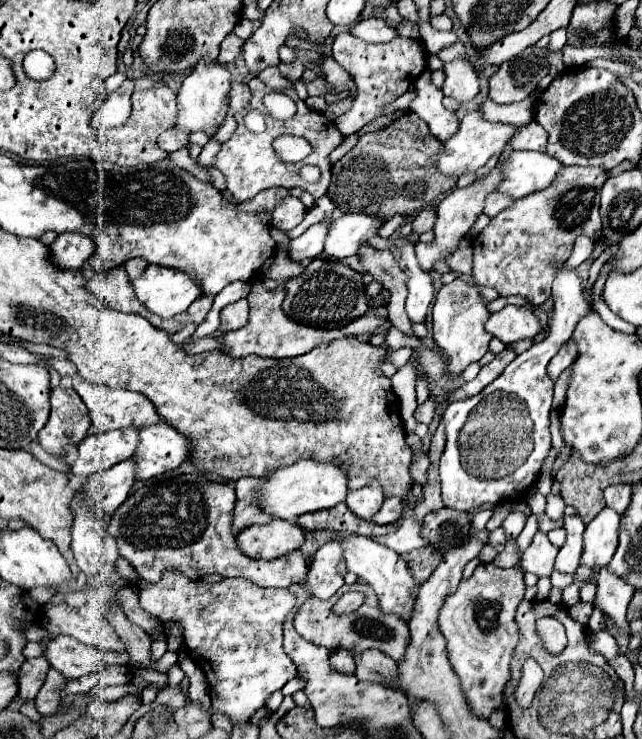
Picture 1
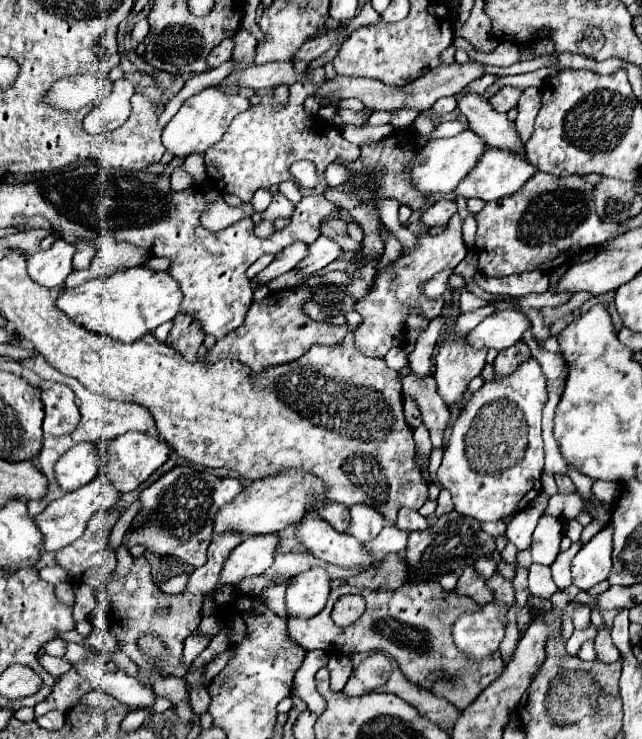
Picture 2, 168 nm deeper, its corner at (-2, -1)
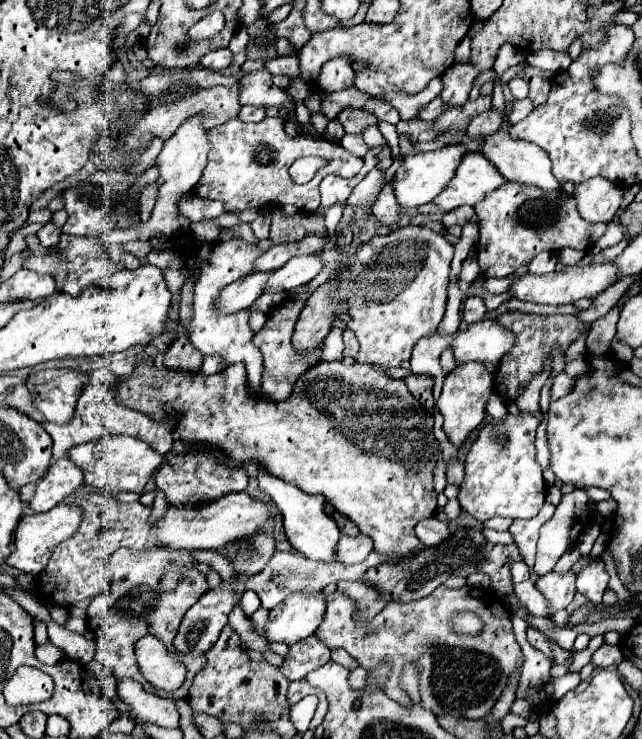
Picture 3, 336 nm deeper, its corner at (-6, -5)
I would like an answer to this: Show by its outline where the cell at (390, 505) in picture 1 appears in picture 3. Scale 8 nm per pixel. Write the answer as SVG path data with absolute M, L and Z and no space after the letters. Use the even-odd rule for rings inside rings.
M424 518L422 522L418 522L416 526L416 536L420 538L420 542L424 546L436 546L442 540L446 540L450 536L450 530L446 526L446 522L440 522L438 518Z

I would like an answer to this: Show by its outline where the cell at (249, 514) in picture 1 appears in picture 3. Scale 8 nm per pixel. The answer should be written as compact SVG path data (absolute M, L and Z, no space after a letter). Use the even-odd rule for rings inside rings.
M128 548L116 550L114 556L110 558L112 588L108 590L108 594L100 594L90 602L88 620L92 620L92 628L96 630L94 632L96 634L94 640L98 644L96 660L102 662L104 666L108 666L116 678L132 678L132 680L140 682L146 692L154 692L160 696L168 696L172 700L180 700L180 698L186 698L188 688L194 680L194 674L198 674L204 668L204 662L206 662L204 656L198 656L198 658L180 656L180 660L188 668L188 676L186 676L186 682L174 692L160 692L152 684L144 682L144 676L138 670L136 656L134 656L136 640L146 634L158 636L168 646L168 650L174 650L172 640L176 636L176 630L178 630L184 614L200 600L202 594L208 592L208 582L204 582L204 574L200 574L200 572L196 572L196 574L188 572L188 576L178 584L176 590L162 592L158 586L158 580L162 576L164 564L172 562L172 556L176 556L174 550L170 550L170 552L128 550Z

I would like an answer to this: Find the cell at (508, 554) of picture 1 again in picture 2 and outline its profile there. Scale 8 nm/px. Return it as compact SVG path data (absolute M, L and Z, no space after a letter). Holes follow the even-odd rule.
M542 492L526 510L522 510L520 514L514 514L512 520L508 522L506 536L518 550L526 550L530 546L532 532L536 528L538 518L544 514L546 506L548 506L548 494Z

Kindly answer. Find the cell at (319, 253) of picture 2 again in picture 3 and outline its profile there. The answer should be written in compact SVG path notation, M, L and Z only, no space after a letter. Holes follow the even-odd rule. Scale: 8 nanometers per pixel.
M320 254L294 256L280 270L272 274L266 284L266 292L290 292L296 286L308 284L324 268Z

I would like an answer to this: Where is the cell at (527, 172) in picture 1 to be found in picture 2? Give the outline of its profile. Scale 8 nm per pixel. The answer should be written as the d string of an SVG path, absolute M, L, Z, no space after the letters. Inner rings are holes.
M486 148L484 154L480 156L480 160L476 162L476 166L468 172L468 176L456 186L454 196L460 198L480 198L484 202L490 200L498 200L504 198L508 194L514 194L516 190L520 190L520 186L524 186L524 182L528 178L532 178L532 174L536 174L536 168L526 160L526 158L516 158L516 154L508 154L506 150L492 150Z

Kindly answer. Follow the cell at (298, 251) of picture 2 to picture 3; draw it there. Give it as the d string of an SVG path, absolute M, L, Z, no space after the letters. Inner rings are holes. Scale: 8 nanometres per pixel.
M274 270L252 272L252 274L232 282L232 284L228 284L218 298L218 308L224 310L226 314L250 308L260 298L260 294L264 292L264 286L272 274L274 274Z

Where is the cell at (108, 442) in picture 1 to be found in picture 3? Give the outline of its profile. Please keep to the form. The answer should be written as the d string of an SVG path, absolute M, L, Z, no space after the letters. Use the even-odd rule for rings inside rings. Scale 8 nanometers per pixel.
M68 458L58 460L56 464L50 466L46 476L38 482L36 494L30 500L30 508L34 512L46 512L60 504L68 494L72 494L78 486L84 484L84 474L68 462Z

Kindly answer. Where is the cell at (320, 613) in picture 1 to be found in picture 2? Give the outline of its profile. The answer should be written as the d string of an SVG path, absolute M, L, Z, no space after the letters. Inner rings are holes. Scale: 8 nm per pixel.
M422 582L418 586L400 586L398 590L360 590L352 586L338 586L330 590L324 610L308 620L288 618L288 634L304 650L324 650L326 654L356 654L356 652L376 652L382 650L394 656L400 664L404 676L436 694L438 698L448 700L458 710L468 708L478 694L490 686L504 670L500 652L494 652L486 658L472 660L454 646L452 626L460 614L476 610L478 604L470 596L446 592L438 582ZM344 594L360 594L366 600L364 614L350 626L340 628L332 622L330 612L334 602Z

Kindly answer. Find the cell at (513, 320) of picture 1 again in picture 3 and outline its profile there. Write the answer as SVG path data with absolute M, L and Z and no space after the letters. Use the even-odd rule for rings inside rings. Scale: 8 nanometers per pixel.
M482 320L458 332L450 346L458 364L470 360L496 364L514 346L514 334L496 320Z

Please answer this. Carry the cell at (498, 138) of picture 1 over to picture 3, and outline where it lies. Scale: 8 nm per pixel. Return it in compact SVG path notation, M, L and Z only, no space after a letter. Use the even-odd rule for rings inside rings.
M406 134L400 136L400 150L404 152L404 162L396 172L396 190L394 192L396 192L398 204L404 208L422 206L422 204L432 202L436 198L436 194L440 194L440 190L444 190L444 186L448 186L448 182L452 180L452 174L456 172L456 166L460 166L460 158L464 158L464 154L466 154L464 144L450 144L440 150L434 150L434 152L418 152L418 150L414 150L414 146Z

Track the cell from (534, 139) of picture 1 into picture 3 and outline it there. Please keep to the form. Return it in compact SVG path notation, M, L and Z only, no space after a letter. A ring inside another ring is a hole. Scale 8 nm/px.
M524 98L524 100L516 100L516 102L514 102L514 110L512 110L512 114L508 116L508 120L510 120L512 124L516 124L516 122L524 120L532 110L534 110L532 100L528 100L528 98Z

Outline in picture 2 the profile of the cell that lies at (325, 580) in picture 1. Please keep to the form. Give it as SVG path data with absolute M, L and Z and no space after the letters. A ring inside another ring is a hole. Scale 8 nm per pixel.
M312 568L292 578L286 590L286 612L288 618L312 618L328 600L330 578L324 568Z

